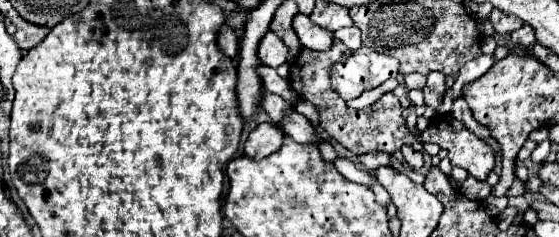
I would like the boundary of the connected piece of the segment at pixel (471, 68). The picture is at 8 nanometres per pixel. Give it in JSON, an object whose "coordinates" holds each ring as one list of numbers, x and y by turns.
{"coordinates":[[481,55,481,57,471,59,469,63,465,63,465,65,461,67,459,75,455,77,453,87,445,93,445,99,443,99,443,103,441,103,441,109,437,109,437,113,439,113,439,115,441,115,441,113,449,113,449,109,451,109,451,101,455,101,457,95,463,97,463,95,461,95,463,85,467,85,467,83,479,79,483,73,487,73,487,71,493,67,493,63,495,63,493,55]]}

